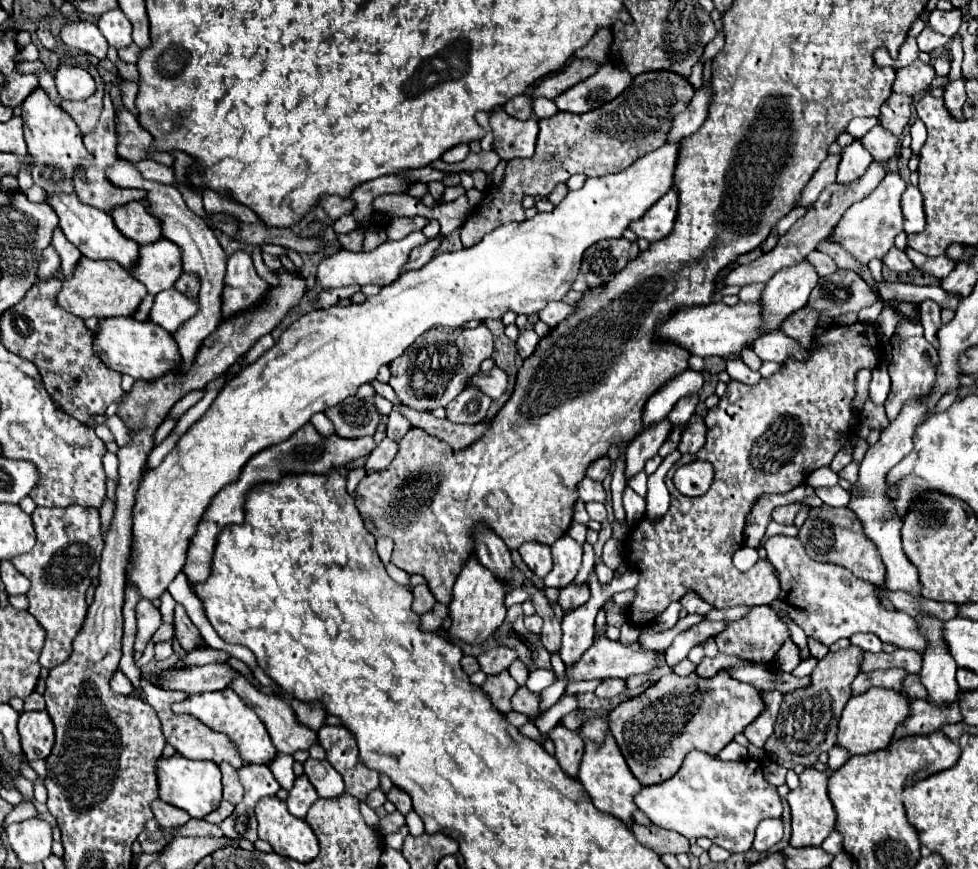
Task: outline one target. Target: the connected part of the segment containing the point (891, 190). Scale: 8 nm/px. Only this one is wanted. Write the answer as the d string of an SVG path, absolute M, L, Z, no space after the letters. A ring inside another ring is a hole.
M888 174L872 194L852 204L844 212L842 220L836 224L834 240L858 260L860 268L866 268L868 262L874 258L882 260L886 252L894 246L894 238L904 230L904 216L902 216L904 190L906 190L906 182L900 178L900 174Z

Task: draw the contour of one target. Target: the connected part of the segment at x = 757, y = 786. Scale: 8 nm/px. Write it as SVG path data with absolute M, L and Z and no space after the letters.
M692 750L682 768L666 782L644 786L634 798L636 806L652 824L674 830L688 840L710 838L728 852L748 852L756 826L766 818L782 818L782 800L770 782L764 780L762 766L754 758L722 762L716 756Z

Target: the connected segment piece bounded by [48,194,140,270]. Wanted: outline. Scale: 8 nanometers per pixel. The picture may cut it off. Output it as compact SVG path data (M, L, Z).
M50 194L48 204L58 214L62 232L82 252L82 256L86 256L90 260L116 260L126 270L132 270L134 264L138 264L140 246L134 244L134 240L122 236L122 232L118 232L118 228L114 228L114 220L110 220L108 212L82 204L78 200L78 196L70 196L70 194Z

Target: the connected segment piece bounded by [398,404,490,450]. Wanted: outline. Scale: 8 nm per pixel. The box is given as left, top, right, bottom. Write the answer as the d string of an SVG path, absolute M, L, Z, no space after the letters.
M404 404L398 406L400 414L408 418L408 422L416 428L422 428L430 436L446 442L452 450L464 450L476 440L484 436L486 430L490 430L490 420L482 420L478 424L454 424L446 418L434 418L430 412L418 412L412 408L406 408Z

